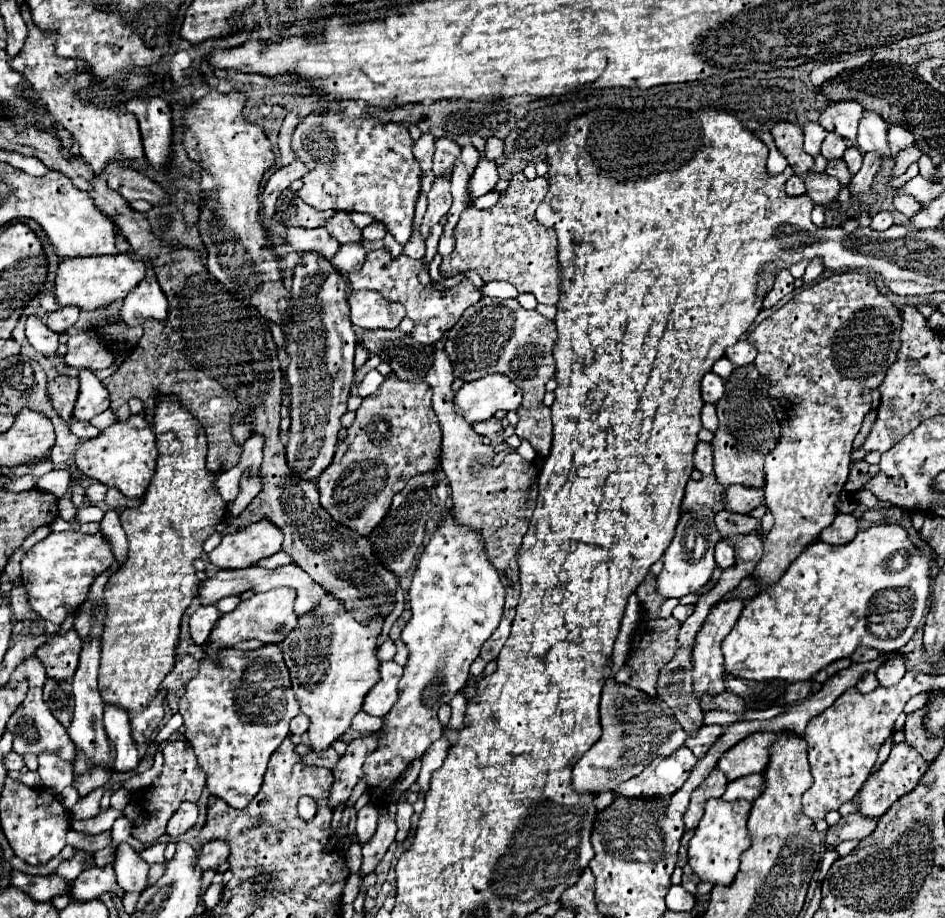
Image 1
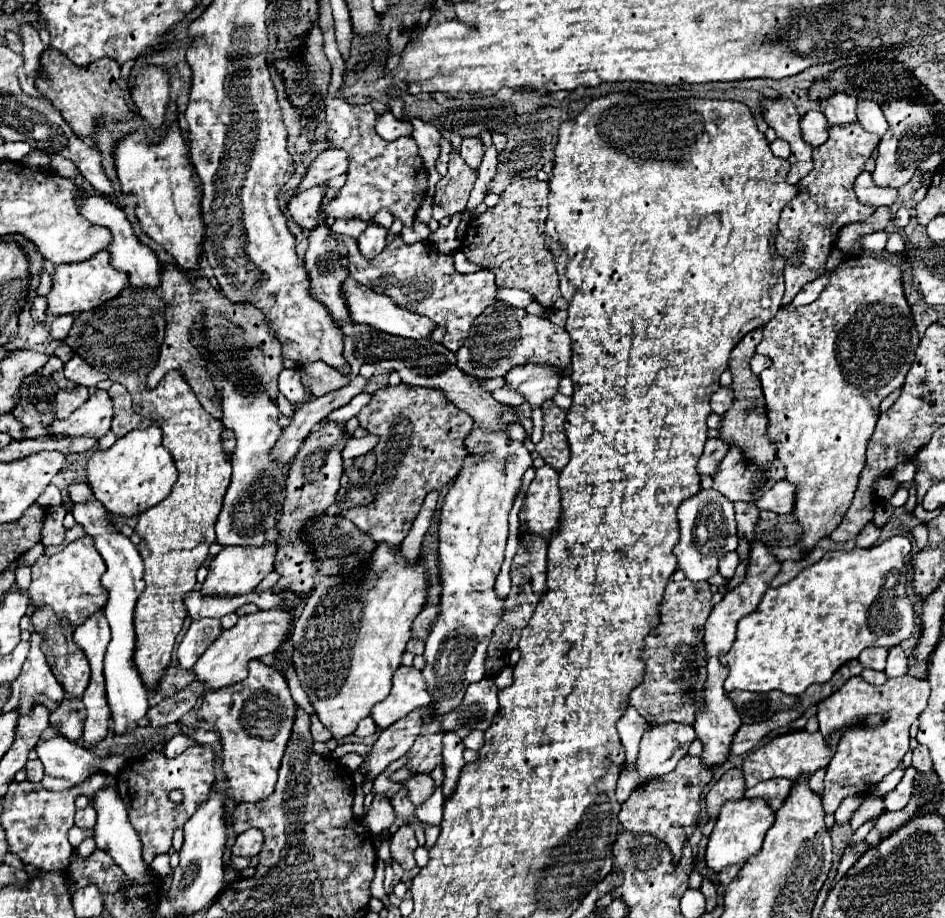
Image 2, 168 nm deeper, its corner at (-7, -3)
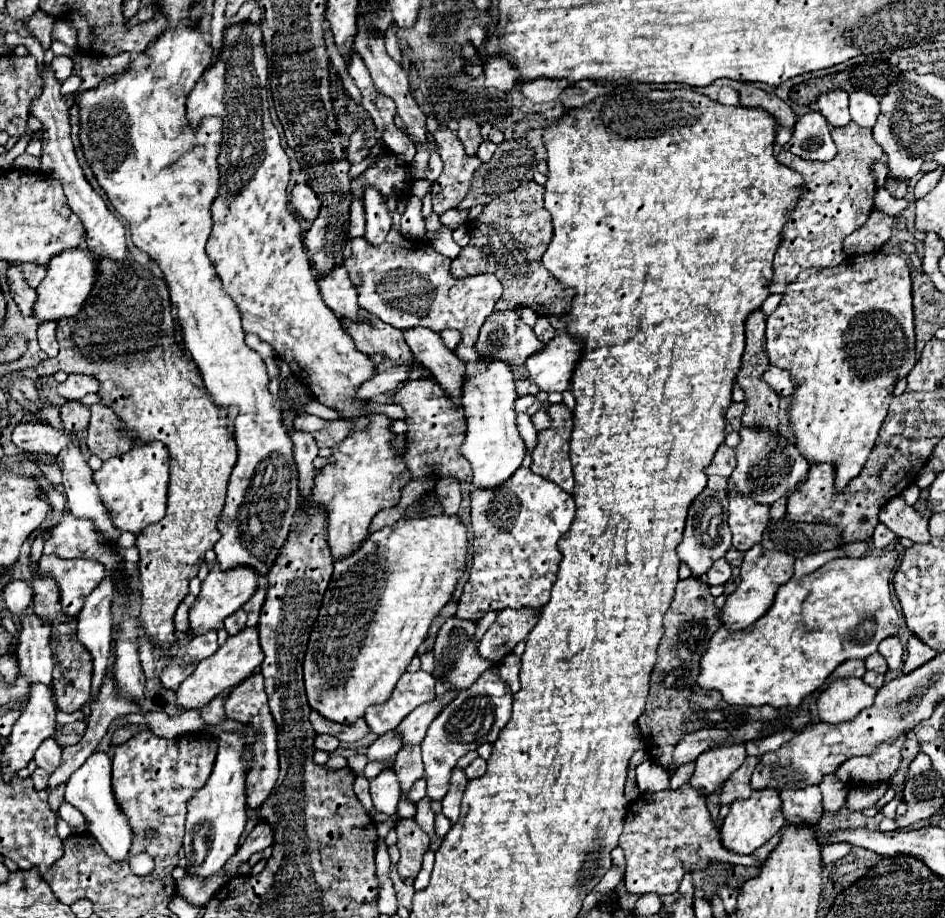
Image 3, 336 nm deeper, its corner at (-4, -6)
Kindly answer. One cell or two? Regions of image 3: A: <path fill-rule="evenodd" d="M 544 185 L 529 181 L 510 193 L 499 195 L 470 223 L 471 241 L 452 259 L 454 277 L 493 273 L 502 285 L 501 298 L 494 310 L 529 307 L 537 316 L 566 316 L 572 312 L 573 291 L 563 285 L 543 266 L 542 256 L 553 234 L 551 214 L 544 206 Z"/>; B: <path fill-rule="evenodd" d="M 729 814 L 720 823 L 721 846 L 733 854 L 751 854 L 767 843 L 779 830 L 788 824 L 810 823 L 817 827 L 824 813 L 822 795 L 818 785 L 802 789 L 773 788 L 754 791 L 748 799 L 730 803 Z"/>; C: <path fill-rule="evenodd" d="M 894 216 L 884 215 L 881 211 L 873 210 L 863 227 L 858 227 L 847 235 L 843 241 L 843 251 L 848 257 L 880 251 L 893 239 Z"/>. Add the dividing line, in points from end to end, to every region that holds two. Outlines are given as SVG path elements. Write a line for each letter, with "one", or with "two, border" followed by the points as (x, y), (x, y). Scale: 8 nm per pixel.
A: one
B: two, border (778, 790), (781, 814), (787, 822)
C: one

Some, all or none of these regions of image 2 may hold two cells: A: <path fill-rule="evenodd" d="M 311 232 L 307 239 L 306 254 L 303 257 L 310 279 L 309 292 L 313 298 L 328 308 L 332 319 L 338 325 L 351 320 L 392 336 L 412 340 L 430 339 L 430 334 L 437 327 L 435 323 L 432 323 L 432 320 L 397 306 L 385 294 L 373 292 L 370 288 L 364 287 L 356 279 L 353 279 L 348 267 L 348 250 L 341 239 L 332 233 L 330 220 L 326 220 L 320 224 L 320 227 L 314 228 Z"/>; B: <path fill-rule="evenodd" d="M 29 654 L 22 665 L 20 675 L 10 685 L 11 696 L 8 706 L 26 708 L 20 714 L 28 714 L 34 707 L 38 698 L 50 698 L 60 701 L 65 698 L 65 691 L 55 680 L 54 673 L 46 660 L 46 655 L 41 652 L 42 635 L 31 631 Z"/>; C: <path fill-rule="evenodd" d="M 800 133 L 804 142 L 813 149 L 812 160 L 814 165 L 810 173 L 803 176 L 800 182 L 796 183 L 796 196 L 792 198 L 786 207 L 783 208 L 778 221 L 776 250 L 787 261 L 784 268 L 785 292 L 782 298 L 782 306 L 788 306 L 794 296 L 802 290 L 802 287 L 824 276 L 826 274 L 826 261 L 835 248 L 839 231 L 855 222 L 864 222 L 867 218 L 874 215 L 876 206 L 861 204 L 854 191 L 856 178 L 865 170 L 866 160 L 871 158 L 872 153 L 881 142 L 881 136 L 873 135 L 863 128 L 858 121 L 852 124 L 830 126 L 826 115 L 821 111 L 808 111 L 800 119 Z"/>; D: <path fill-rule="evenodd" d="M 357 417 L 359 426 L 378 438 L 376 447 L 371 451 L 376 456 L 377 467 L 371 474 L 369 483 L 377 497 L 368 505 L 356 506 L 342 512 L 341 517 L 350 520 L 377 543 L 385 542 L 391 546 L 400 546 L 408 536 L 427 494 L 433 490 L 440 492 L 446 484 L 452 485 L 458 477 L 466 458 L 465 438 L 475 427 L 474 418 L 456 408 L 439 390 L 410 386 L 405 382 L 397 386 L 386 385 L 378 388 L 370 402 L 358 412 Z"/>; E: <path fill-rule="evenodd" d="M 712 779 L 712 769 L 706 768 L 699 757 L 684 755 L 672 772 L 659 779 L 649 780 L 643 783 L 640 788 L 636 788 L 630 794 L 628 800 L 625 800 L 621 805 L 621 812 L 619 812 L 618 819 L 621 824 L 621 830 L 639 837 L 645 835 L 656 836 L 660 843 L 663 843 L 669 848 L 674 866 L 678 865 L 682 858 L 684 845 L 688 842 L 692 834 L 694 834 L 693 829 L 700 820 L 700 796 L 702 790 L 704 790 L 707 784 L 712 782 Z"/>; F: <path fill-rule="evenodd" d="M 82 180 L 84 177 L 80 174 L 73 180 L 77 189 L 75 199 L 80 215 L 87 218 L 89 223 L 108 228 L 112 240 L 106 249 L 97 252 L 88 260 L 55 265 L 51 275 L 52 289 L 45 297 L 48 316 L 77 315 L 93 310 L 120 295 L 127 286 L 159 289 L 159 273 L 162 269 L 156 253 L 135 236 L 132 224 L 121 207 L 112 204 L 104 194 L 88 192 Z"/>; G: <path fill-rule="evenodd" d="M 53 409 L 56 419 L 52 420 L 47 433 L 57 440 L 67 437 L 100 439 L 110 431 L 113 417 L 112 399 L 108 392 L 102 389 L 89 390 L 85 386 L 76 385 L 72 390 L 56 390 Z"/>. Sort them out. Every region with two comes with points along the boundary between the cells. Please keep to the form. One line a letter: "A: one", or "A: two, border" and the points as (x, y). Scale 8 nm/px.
A: two, border (349, 274), (342, 281), (340, 289), (351, 319)
B: one
C: two, border (831, 126), (828, 129), (827, 139), (818, 147), (812, 148)
D: one
E: one
F: two, border (104, 249), (109, 254), (109, 263), (115, 269), (122, 270), (126, 274), (129, 285)
G: two, border (90, 390), (87, 400), (70, 415), (64, 419), (56, 419)

